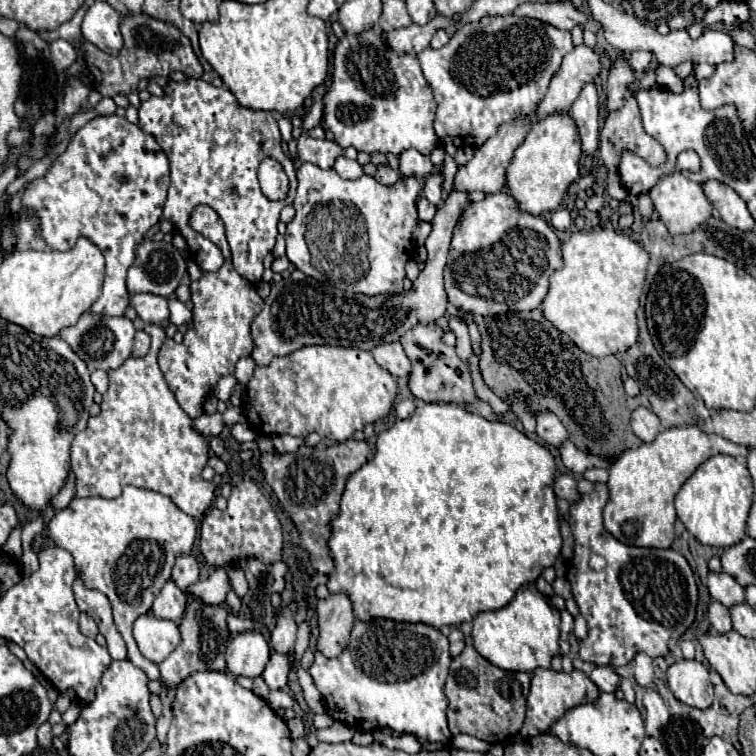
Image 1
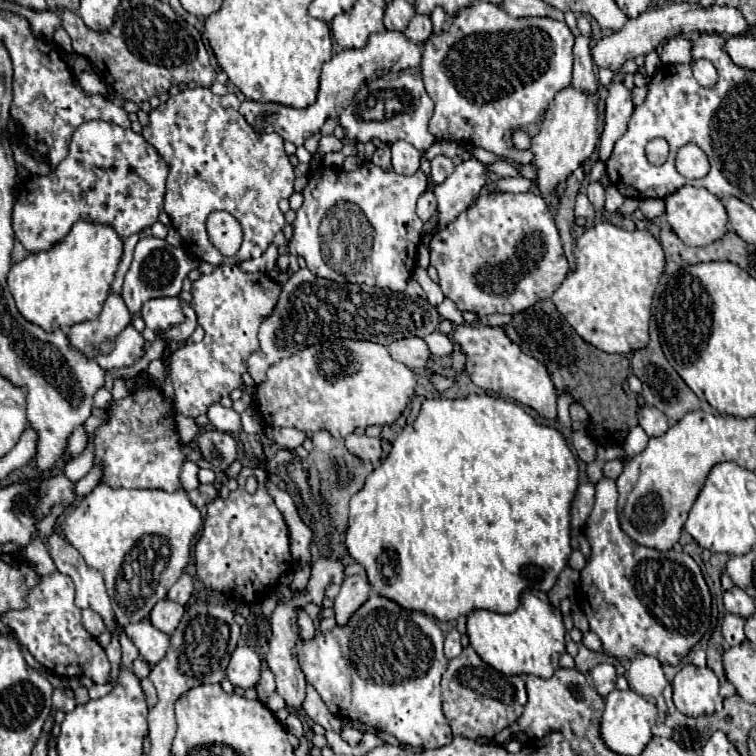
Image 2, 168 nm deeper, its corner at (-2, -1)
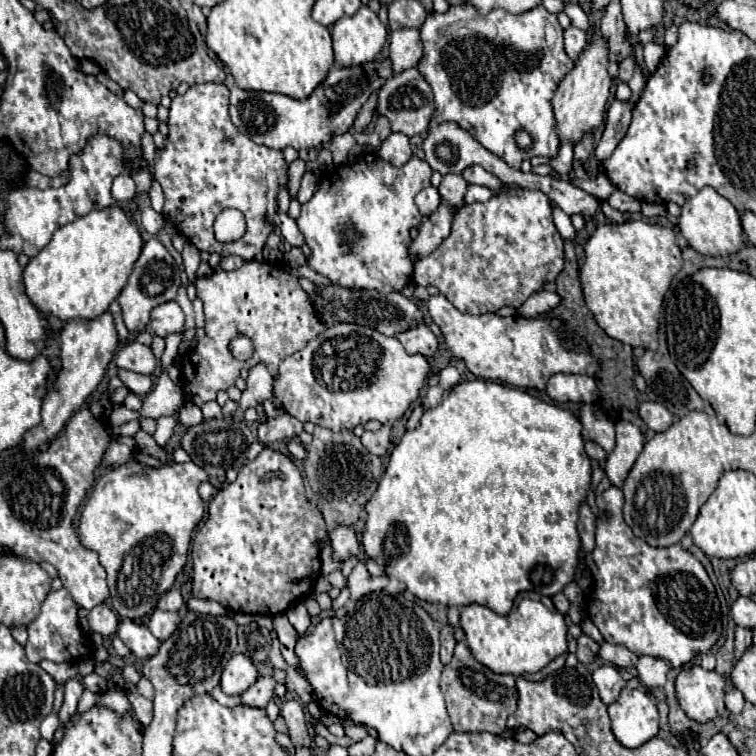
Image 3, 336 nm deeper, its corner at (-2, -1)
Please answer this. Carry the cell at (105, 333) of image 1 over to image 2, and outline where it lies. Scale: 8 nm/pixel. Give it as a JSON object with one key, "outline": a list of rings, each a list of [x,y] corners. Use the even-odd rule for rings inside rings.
{"outline":[[[128,324],[116,338],[114,338],[114,348],[108,354],[94,352],[94,360],[98,362],[100,368],[110,370],[110,368],[124,368],[134,364],[142,356],[142,346],[144,338],[142,334]]]}

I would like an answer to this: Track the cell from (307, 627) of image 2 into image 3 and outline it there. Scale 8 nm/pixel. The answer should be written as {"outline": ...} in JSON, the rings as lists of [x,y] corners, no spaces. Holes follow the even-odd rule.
{"outline":[[[298,602],[294,604],[288,612],[286,612],[290,624],[296,628],[298,634],[304,634],[308,628],[310,628],[310,616],[308,616],[308,610],[304,606],[304,602]]]}

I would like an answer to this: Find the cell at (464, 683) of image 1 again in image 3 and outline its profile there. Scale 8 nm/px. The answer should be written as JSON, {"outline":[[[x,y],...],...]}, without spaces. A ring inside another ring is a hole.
{"outline":[[[466,642],[456,644],[452,662],[442,670],[440,688],[446,698],[446,708],[456,732],[502,734],[506,730],[506,718],[514,712],[518,702],[516,678],[508,674],[494,674],[484,664],[476,662]]]}

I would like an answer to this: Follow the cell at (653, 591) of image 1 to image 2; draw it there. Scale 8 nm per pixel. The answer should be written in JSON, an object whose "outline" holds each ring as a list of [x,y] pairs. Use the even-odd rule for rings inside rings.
{"outline":[[[602,478],[596,484],[594,510],[588,516],[584,528],[584,536],[592,548],[592,554],[586,566],[580,570],[580,588],[582,588],[580,606],[590,622],[590,630],[600,636],[604,654],[618,658],[622,662],[634,658],[634,654],[650,654],[658,658],[662,664],[676,666],[680,658],[684,658],[708,630],[710,604],[712,604],[710,590],[704,582],[700,566],[686,552],[682,550],[660,552],[630,540],[618,526],[616,502],[618,502],[616,482],[610,478]]]}

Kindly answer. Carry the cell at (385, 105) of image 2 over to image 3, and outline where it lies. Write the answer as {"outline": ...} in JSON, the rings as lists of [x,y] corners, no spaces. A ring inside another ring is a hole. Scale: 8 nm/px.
{"outline":[[[410,68],[402,74],[394,74],[392,78],[386,80],[386,84],[378,92],[376,114],[378,112],[382,112],[392,122],[392,132],[402,132],[408,138],[414,134],[424,134],[428,130],[430,118],[434,114],[432,88],[428,86],[424,76],[416,68]]]}

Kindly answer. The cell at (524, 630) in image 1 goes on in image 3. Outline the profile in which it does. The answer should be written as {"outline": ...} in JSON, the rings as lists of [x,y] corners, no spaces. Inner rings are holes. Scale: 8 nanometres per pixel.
{"outline":[[[534,594],[534,600],[532,598],[518,600],[506,616],[500,616],[480,604],[468,604],[462,608],[460,626],[466,632],[466,642],[472,656],[480,664],[488,666],[496,674],[512,674],[512,676],[532,674],[532,680],[544,680],[550,672],[564,666],[566,660],[564,653],[568,651],[568,627],[565,617],[558,610],[546,608],[542,604],[544,600],[540,594]]]}

